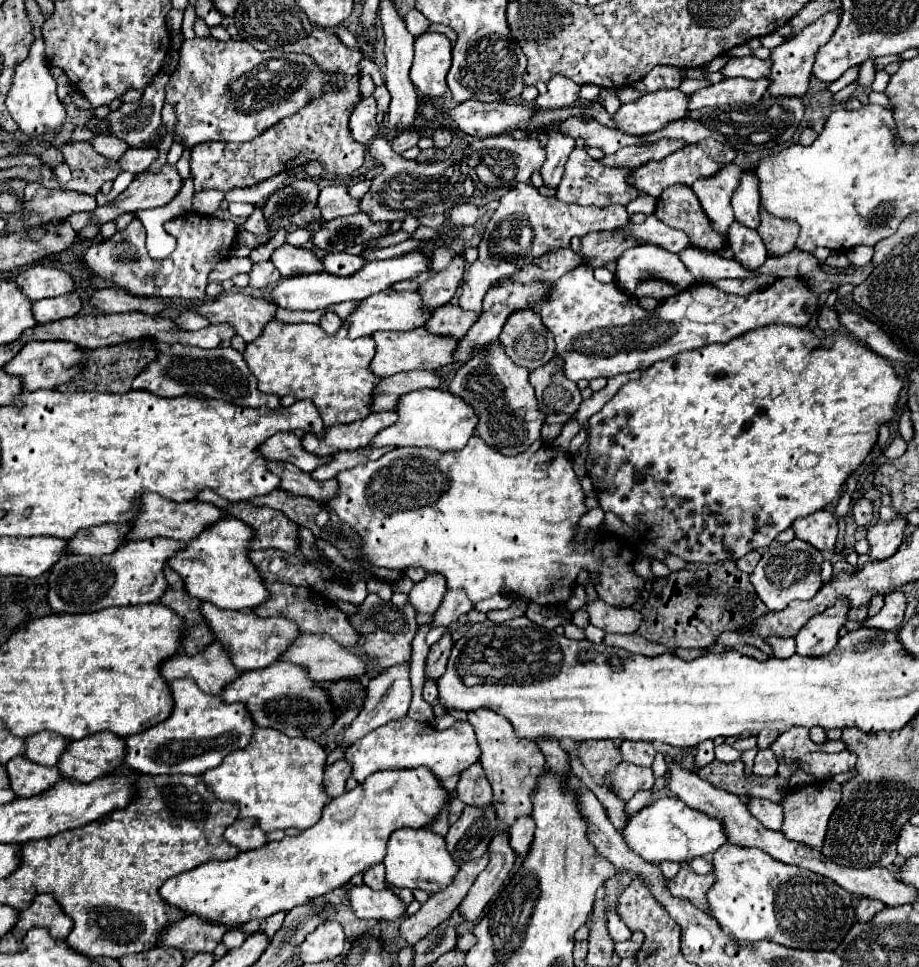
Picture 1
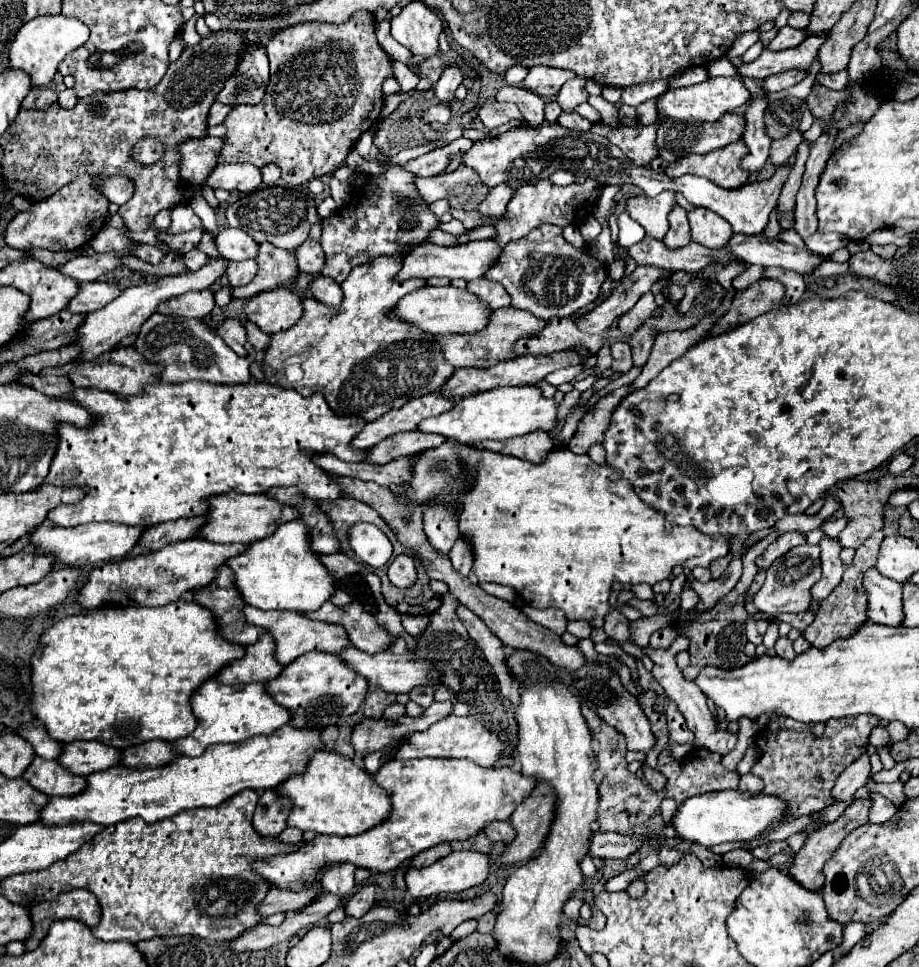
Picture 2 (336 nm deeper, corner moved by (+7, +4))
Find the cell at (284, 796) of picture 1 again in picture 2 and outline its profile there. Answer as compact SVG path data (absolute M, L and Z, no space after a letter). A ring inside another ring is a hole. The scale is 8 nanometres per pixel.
M316 751L306 765L302 775L292 775L288 781L282 781L276 789L278 795L284 795L292 801L292 811L288 815L288 827L298 827L302 831L326 833L326 835L358 835L368 831L384 821L390 813L390 799L382 787L358 765L336 753L336 751Z

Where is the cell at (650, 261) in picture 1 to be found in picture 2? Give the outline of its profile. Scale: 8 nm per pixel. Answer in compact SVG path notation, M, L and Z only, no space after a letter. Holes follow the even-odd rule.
M620 213L618 217L618 225L620 225L620 239L618 239L618 245L636 245L644 239L646 231L636 223L632 221L626 213Z

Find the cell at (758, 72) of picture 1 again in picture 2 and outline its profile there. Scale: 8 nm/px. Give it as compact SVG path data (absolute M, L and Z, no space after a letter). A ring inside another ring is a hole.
M784 27L778 31L778 35L768 43L768 49L770 51L782 51L782 49L790 49L790 47L796 47L800 45L802 41L806 39L804 31L800 29L792 29L792 27Z

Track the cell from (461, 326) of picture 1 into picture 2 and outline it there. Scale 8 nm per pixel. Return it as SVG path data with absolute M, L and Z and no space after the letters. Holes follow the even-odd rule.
M474 279L474 281L468 281L466 289L470 293L474 293L480 301L488 303L488 307L494 307L494 309L500 309L500 307L508 307L510 305L510 295L506 293L506 289L496 283L496 281L490 281L490 279Z

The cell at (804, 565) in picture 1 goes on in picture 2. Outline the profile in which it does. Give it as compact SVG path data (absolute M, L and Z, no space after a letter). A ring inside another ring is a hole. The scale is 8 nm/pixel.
M798 545L776 559L768 571L766 581L760 591L754 595L754 607L758 611L768 613L770 617L778 613L798 613L810 607L810 587L822 577L820 569L820 547L818 545Z

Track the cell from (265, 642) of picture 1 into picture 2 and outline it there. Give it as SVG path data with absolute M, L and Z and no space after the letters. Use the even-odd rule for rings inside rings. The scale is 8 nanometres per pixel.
M246 605L244 607L244 615L246 615L246 623L256 625L256 627L264 627L276 643L276 661L280 665L288 665L292 663L296 657L308 653L308 651L324 651L324 653L340 653L344 647L348 647L348 635L344 631L344 627L334 625L334 623L324 623L324 621L314 621L308 619L300 613L294 611L262 611L256 607Z

